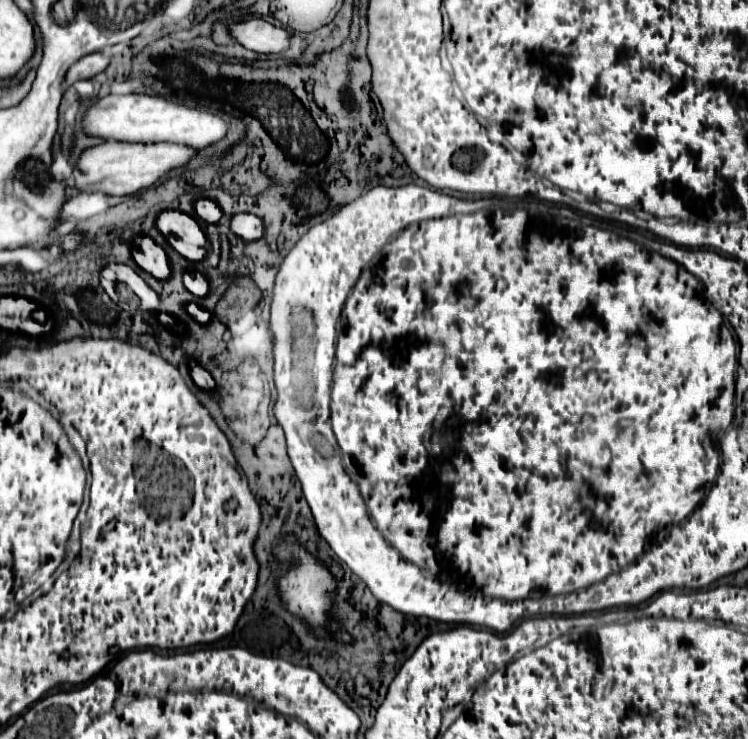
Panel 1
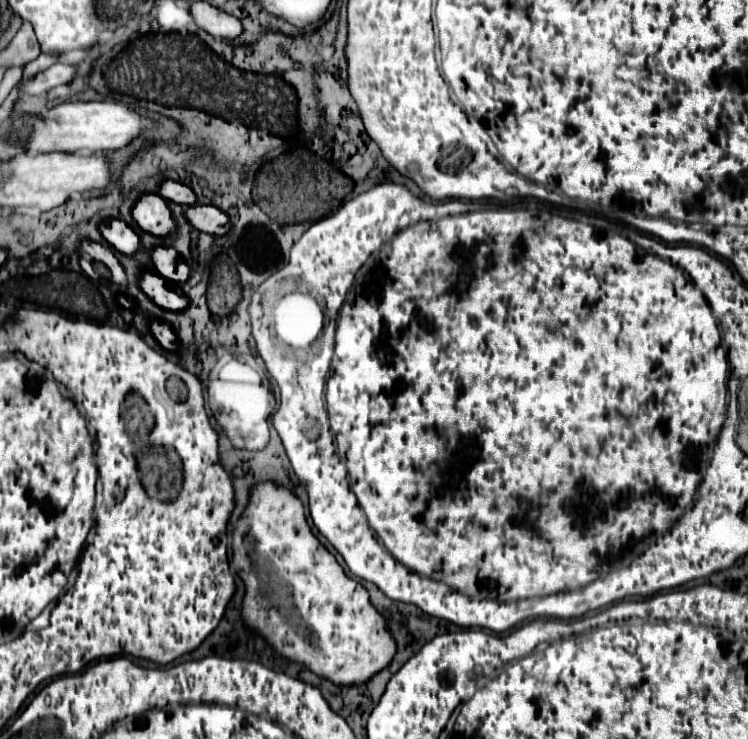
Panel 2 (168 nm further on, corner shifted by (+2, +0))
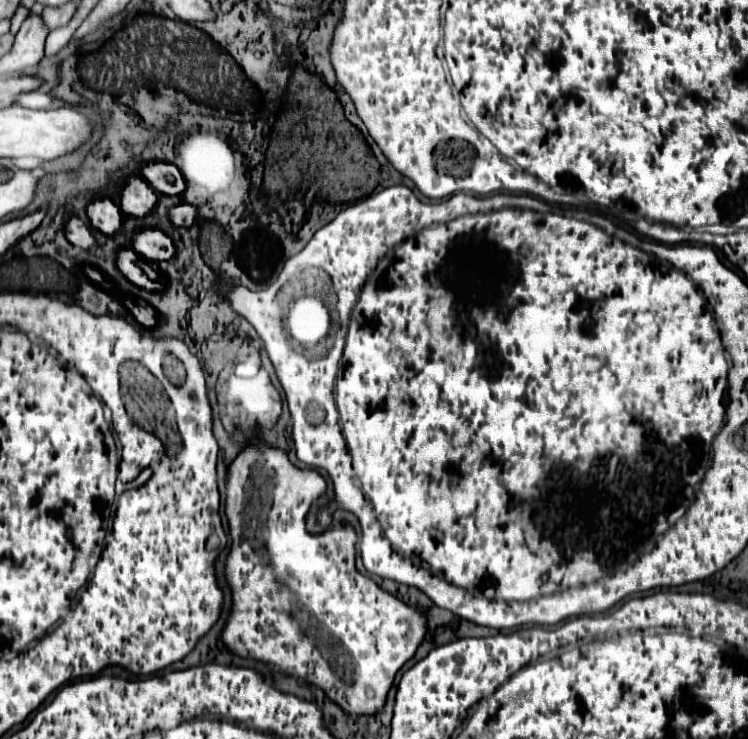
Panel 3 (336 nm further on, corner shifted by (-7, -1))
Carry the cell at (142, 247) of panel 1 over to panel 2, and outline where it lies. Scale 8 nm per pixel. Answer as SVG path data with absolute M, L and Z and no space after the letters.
M107 220L99 226L103 238L121 254L133 256L139 250L139 234L131 230L123 220Z

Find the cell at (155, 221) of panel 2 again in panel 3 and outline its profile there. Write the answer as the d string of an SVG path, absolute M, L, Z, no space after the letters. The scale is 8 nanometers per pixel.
M130 175L122 183L118 205L124 213L134 217L144 217L156 205L154 189L138 175Z

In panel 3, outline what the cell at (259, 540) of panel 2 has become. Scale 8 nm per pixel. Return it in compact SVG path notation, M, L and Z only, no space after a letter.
M250 439L246 443L246 447L238 453L238 457L228 465L224 513L228 517L228 529L230 529L232 545L230 545L230 553L226 557L226 563L224 563L224 575L226 575L226 583L230 585L230 591L232 591L232 607L230 607L226 627L224 627L222 635L220 635L220 639L238 657L244 657L244 659L252 657L256 661L276 665L282 673L294 675L294 677L302 679L304 683L320 687L332 699L336 697L336 705L342 707L342 711L348 713L348 715L376 715L386 705L386 697L388 697L388 691L392 687L392 681L394 681L398 669L408 659L414 657L418 645L422 643L422 639L426 635L426 615L418 607L410 607L404 601L396 599L392 593L380 589L370 577L362 575L356 569L356 529L350 523L334 523L332 527L328 527L324 533L318 533L318 535L312 535L312 533L306 531L306 515L310 513L312 505L324 493L326 493L326 481L318 471L298 469L296 465L290 463L284 449L272 447L272 445L268 445L264 441L258 441L258 439Z

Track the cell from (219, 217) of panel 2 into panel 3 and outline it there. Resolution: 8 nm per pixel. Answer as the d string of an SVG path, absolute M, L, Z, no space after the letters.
M176 205L168 211L168 219L176 225L176 227L192 227L196 221L196 207L194 205Z

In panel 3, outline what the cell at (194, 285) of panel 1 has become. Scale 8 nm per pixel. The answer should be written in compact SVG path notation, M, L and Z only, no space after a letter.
M136 229L130 245L138 255L152 261L168 261L176 253L172 239L158 229Z

